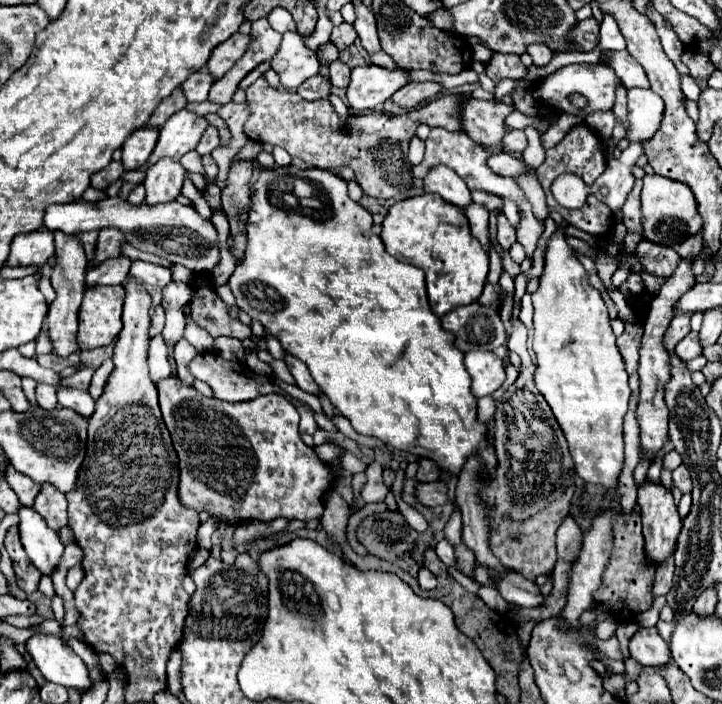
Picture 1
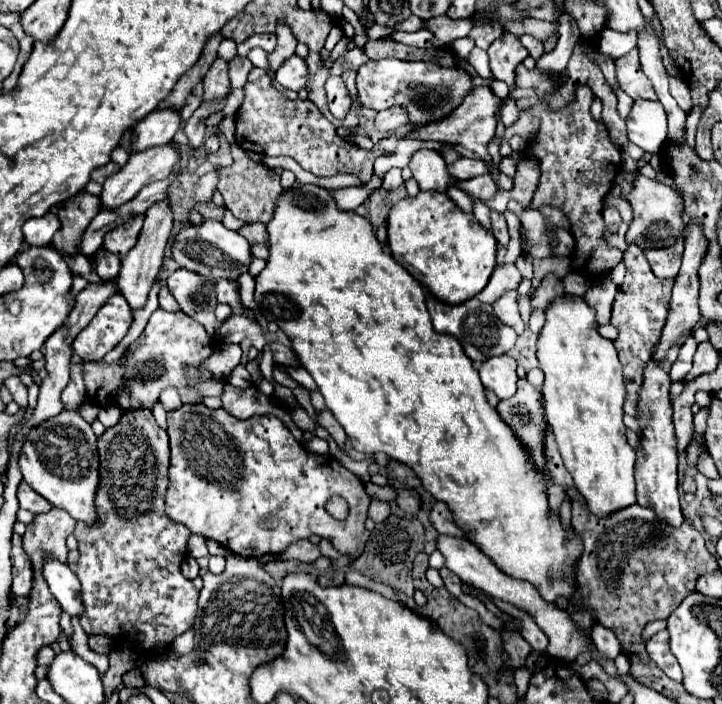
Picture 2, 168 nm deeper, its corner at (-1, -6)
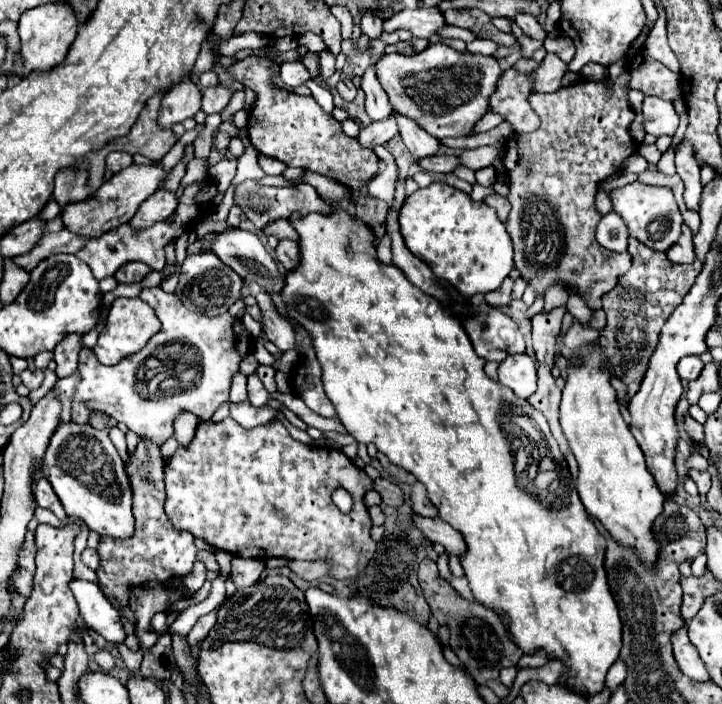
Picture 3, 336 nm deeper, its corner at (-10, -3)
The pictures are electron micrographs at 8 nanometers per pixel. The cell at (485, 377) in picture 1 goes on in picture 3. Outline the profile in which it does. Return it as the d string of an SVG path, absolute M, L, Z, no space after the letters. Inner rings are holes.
M526 353L508 355L498 367L498 377L520 399L528 399L536 391L536 363Z

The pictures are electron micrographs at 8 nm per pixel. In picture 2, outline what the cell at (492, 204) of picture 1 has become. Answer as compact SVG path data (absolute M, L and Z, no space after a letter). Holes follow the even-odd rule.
M483 174L479 178L471 178L471 180L465 180L465 182L459 182L459 186L463 190L471 192L479 200L487 200L487 198L491 198L497 192L497 186L495 186L491 174Z

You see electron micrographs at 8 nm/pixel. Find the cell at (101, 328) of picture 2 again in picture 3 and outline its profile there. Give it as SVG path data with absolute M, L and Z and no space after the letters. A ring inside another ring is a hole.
M118 297L112 303L112 307L110 307L110 313L108 313L108 319L106 319L106 327L100 333L98 343L96 343L96 347L92 351L94 351L94 355L96 355L96 359L100 363L114 365L122 357L128 357L128 355L140 351L158 329L160 329L160 319L156 317L154 309L148 303L144 303L142 299Z

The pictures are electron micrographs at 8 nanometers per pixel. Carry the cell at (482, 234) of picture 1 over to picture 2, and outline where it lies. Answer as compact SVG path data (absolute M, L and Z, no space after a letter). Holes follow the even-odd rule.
M451 184L451 186L447 188L447 194L449 194L449 198L451 198L461 210L471 212L471 200L469 200L469 196L467 196L463 190L459 190L455 184Z

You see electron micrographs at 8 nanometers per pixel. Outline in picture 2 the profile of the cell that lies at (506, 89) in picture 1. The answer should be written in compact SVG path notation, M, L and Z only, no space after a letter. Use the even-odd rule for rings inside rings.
M473 48L471 54L467 56L467 62L477 70L479 76L483 78L491 78L491 70L489 70L489 58L487 58L487 52L481 50L481 48Z

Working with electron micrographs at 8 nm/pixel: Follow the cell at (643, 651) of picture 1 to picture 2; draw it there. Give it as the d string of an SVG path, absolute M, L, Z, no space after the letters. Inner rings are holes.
M661 630L657 634L653 634L647 640L647 652L649 658L675 682L683 682L683 674L681 674L681 666L677 662L677 658L671 654L669 650L669 634L667 630Z

